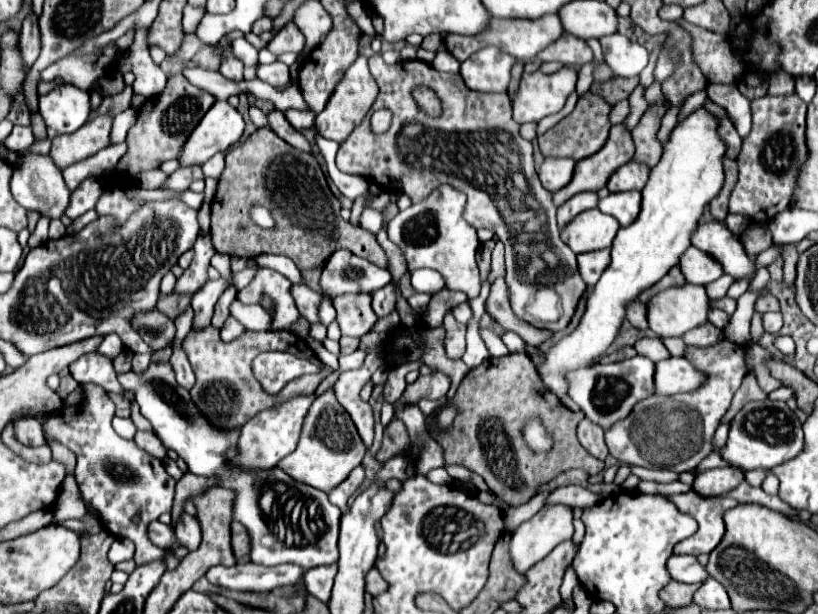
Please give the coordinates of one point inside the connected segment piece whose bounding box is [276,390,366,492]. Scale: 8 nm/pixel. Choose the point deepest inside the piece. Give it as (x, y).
(329, 448)

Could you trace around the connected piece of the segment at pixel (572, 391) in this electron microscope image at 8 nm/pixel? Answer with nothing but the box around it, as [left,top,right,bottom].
[564,356,654,430]

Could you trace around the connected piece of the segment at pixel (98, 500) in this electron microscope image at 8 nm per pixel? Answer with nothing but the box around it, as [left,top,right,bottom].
[42,384,176,564]

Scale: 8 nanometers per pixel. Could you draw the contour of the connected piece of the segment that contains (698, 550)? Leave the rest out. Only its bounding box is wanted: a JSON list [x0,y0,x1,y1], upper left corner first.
[668,492,738,554]

